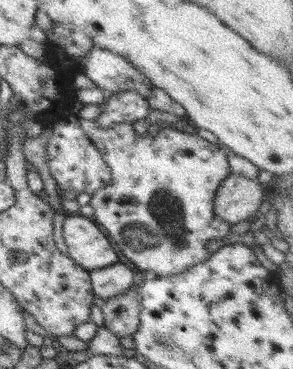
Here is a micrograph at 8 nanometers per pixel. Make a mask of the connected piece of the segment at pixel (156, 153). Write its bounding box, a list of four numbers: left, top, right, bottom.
[79,118,238,276]

